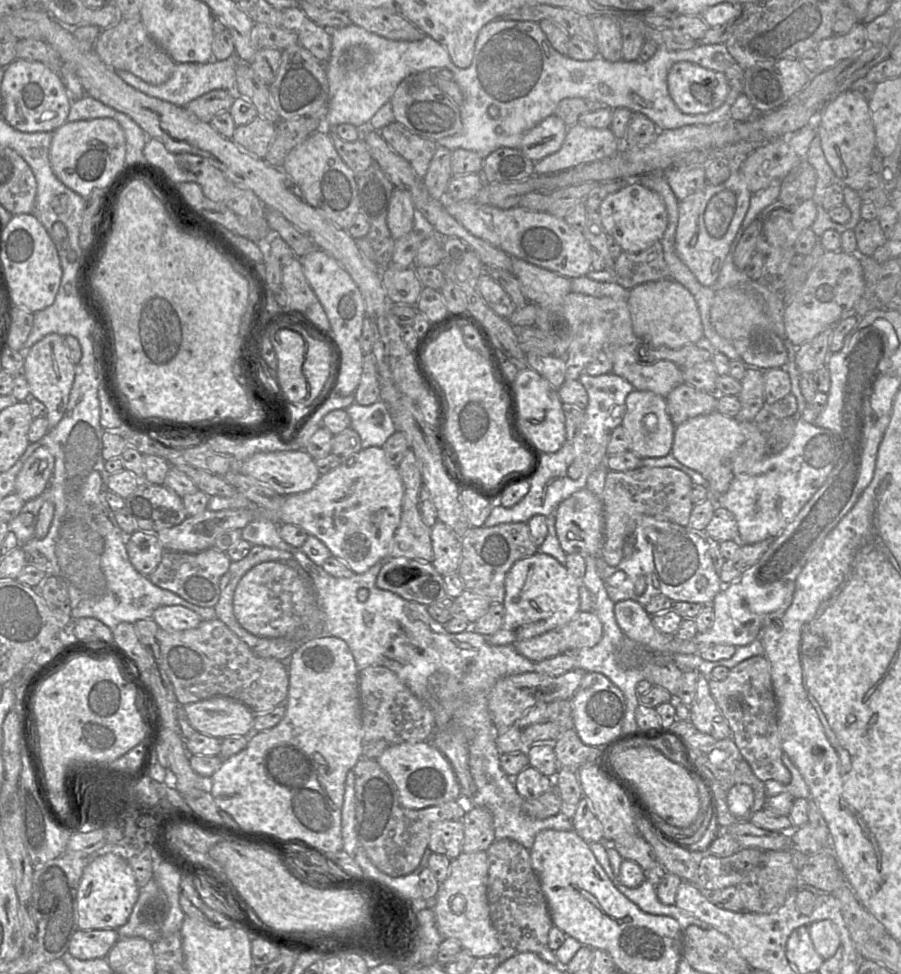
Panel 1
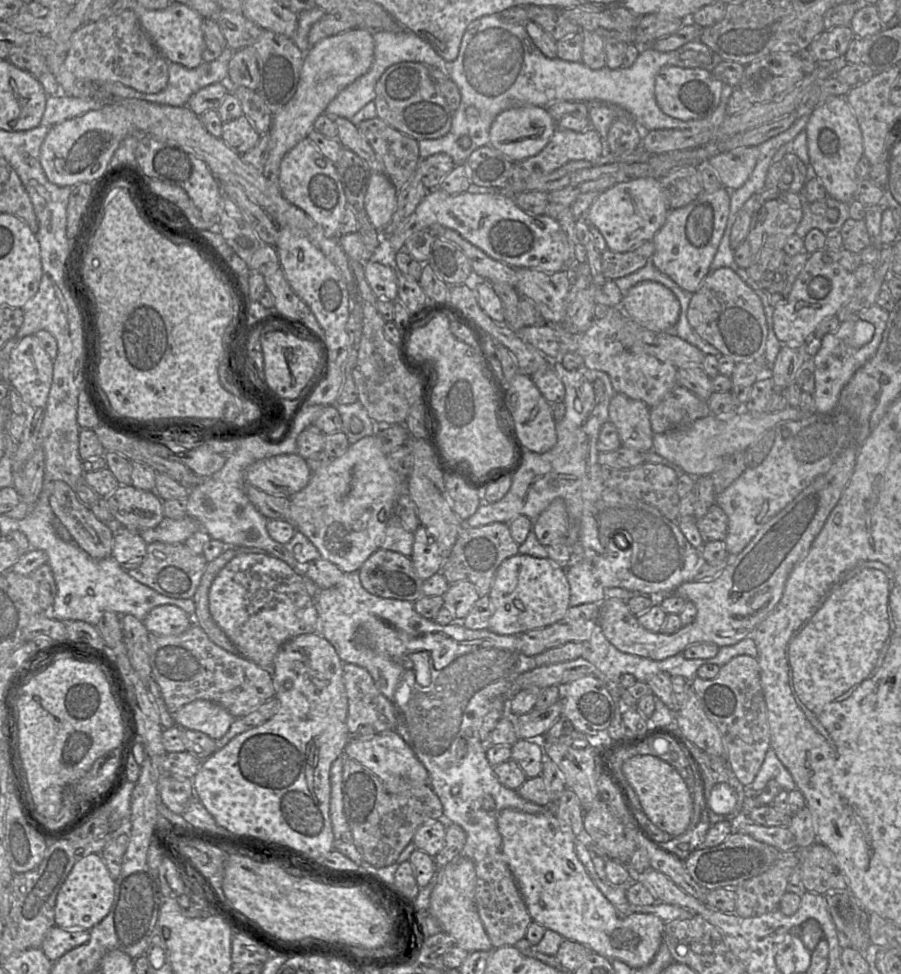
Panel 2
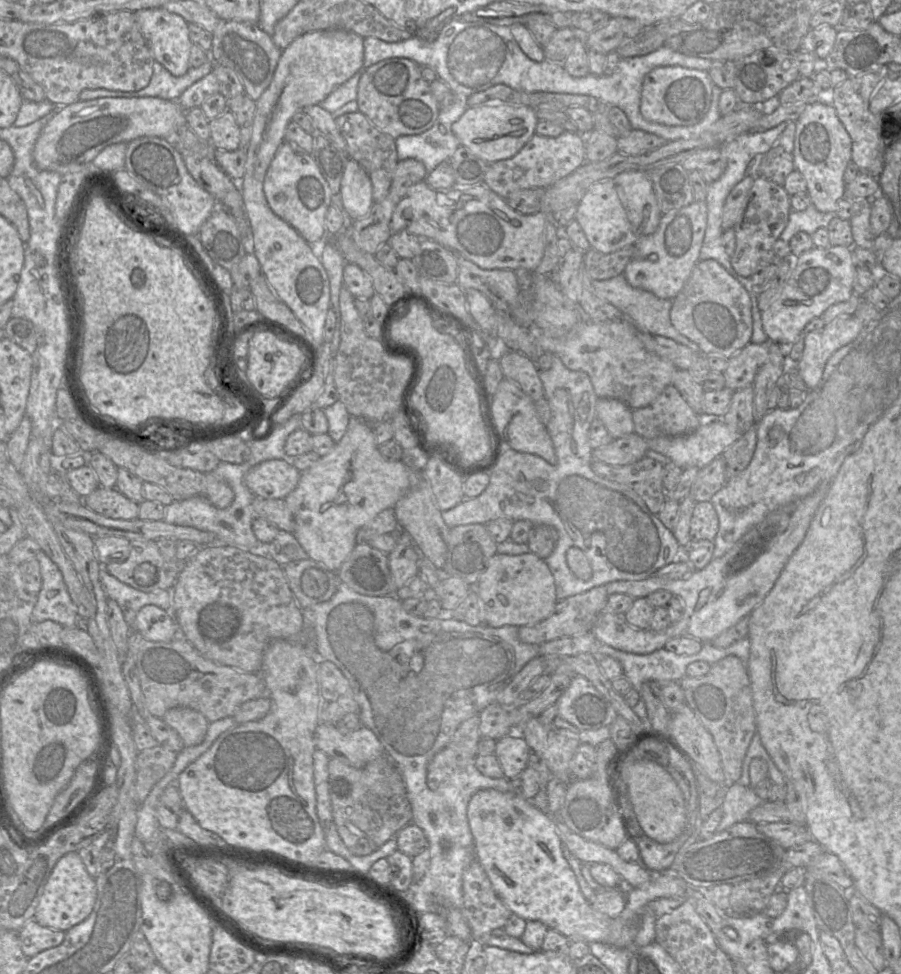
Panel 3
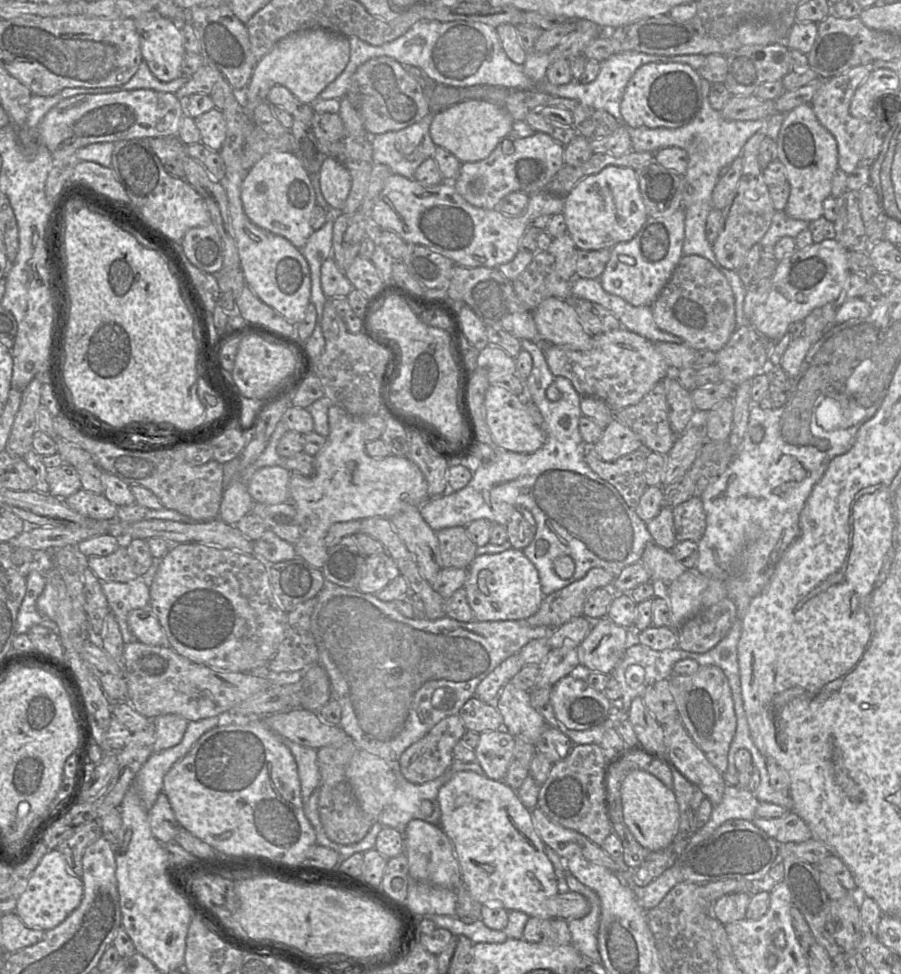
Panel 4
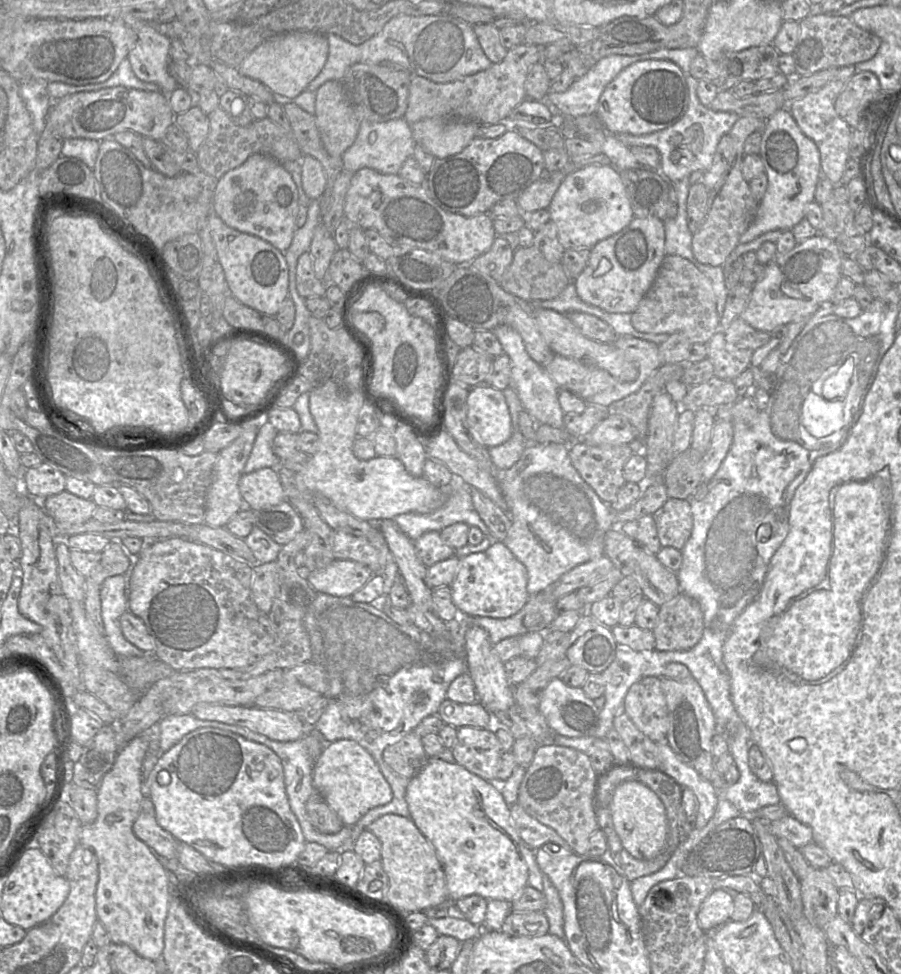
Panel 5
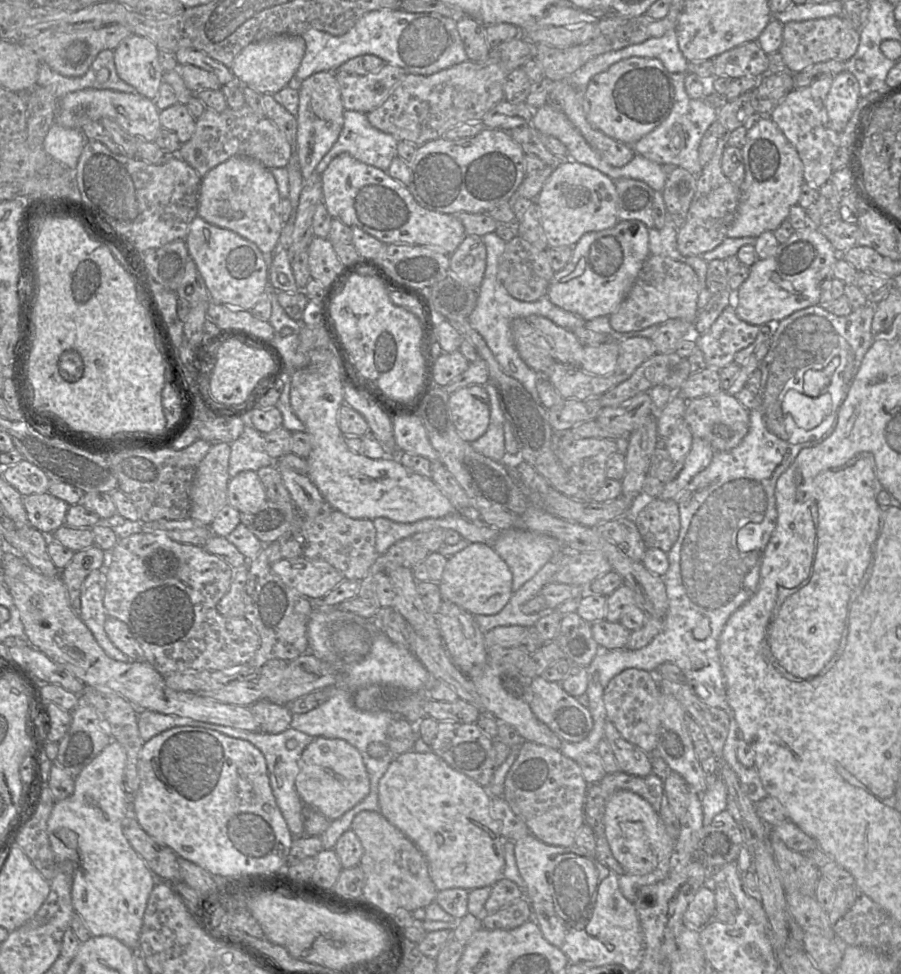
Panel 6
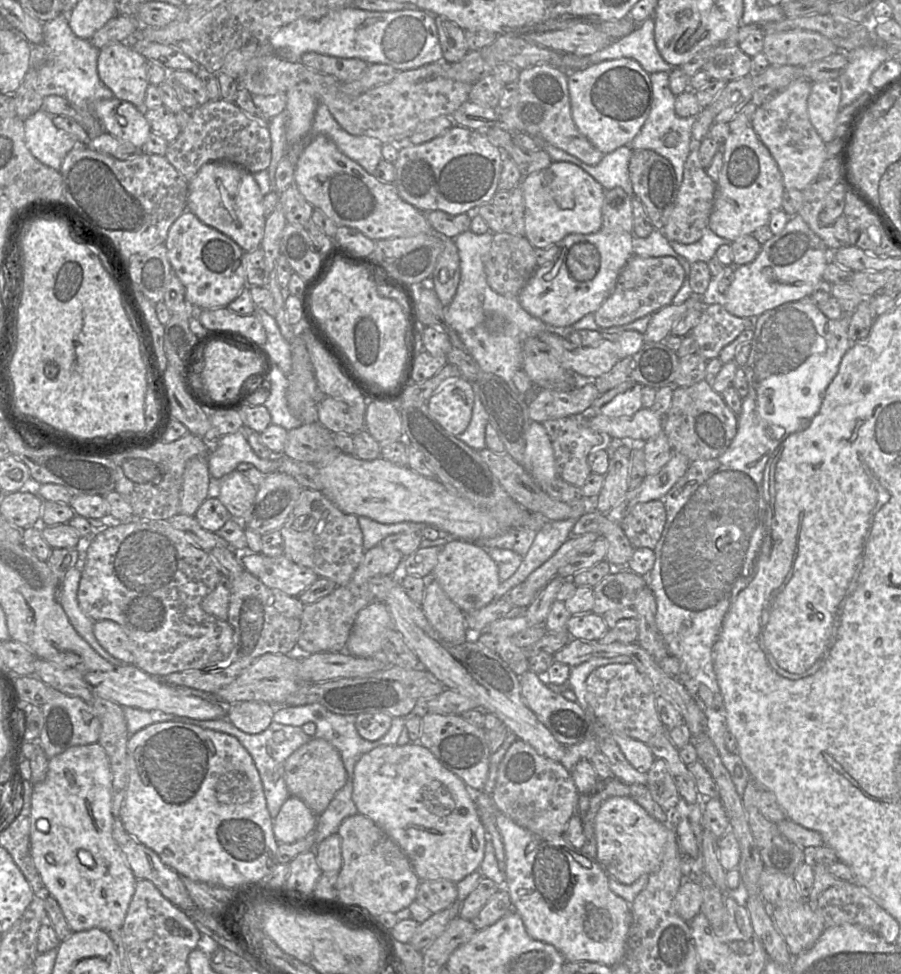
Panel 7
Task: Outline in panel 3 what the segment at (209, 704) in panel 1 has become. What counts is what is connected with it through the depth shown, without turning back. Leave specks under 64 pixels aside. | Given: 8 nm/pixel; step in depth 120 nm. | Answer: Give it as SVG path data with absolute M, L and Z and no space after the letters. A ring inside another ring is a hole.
M187 707L169 709L162 719L179 734L185 747L201 743L209 725L200 712Z

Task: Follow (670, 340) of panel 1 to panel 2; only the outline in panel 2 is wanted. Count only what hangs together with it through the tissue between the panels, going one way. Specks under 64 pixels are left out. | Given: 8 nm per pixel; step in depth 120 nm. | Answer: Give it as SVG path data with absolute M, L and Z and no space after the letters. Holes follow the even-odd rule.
M654 281L641 282L630 288L624 293L619 307L633 320L655 332L668 332L681 313L677 296Z

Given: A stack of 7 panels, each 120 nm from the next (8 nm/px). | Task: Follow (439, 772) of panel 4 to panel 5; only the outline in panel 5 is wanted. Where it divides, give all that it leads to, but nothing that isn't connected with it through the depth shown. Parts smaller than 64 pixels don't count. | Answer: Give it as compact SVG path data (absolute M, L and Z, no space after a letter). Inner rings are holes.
M436 714L424 718L401 741L384 749L383 761L397 775L411 779L429 759L423 748L422 738L427 734L437 734L443 725L443 721Z

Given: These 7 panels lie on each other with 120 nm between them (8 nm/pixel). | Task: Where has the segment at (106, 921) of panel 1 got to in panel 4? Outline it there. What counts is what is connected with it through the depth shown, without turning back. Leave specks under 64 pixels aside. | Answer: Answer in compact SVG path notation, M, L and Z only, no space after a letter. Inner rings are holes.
M58 850L49 851L42 857L29 878L14 913L31 928L51 930L61 924L79 906L83 889L81 878L69 873L61 853Z

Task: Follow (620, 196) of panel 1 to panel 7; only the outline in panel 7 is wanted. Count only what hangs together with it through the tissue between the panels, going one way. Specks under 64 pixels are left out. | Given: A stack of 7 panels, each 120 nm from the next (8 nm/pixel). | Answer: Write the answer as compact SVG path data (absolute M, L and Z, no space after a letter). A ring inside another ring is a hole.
M553 161L548 167L524 176L520 187L525 202L524 237L535 248L557 244L569 234L590 234L601 230L605 189L581 167Z

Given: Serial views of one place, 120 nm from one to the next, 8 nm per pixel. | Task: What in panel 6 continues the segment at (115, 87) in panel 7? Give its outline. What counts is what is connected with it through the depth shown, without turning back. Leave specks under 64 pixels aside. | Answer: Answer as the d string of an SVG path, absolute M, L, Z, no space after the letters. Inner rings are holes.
M130 35L113 50L116 72L121 80L150 100L157 96L163 83L164 72L159 63L160 50L147 38Z

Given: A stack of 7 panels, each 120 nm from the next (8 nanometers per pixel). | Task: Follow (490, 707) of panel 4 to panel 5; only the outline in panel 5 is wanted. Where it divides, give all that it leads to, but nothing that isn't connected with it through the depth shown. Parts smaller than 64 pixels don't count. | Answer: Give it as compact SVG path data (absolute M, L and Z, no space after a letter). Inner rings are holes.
M444 700L437 712L444 724L456 728L473 727L490 729L493 724L490 712L479 702L472 704L460 704L450 700Z

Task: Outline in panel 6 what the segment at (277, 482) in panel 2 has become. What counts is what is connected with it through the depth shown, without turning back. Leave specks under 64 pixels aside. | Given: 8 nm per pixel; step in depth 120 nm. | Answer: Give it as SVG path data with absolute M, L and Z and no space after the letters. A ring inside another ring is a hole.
M243 471L230 478L227 488L228 505L240 513L250 513L268 500L256 471Z

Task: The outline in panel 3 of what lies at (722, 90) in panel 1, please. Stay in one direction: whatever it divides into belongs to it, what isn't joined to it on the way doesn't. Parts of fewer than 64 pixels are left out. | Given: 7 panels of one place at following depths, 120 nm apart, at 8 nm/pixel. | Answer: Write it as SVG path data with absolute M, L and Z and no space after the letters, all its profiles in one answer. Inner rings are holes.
M659 66L644 78L640 112L650 122L668 126L692 126L703 120L712 102L714 83L707 71L681 66Z

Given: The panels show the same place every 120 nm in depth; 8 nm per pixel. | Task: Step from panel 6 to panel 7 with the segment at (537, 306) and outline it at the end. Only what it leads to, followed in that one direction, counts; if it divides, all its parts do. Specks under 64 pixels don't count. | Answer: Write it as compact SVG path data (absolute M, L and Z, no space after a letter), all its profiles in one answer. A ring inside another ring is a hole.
M465 231L453 241L457 247L460 262L460 280L455 296L446 306L447 324L460 337L464 349L477 361L482 371L503 378L514 390L517 386L514 377L522 368L523 342L529 337L538 337L548 332L567 337L575 330L593 330L604 334L604 338L615 342L624 331L633 330L644 334L651 316L645 316L627 325L602 328L593 314L585 315L571 326L553 326L529 314L515 297L506 297L495 292L488 284L484 271L483 258L489 251L493 234Z

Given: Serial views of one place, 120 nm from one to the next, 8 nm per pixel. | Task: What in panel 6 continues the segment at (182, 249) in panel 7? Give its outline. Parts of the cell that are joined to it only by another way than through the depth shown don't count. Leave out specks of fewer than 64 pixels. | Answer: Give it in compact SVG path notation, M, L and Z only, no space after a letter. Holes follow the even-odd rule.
M199 216L191 222L184 240L190 259L205 282L210 301L251 310L268 290L268 256L254 243Z

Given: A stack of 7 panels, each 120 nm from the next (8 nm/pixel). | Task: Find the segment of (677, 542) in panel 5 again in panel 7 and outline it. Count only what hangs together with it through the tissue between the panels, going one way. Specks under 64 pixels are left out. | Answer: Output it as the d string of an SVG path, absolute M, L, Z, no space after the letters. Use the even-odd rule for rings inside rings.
M662 501L635 505L619 522L624 537L634 549L654 550L666 524L666 509Z

